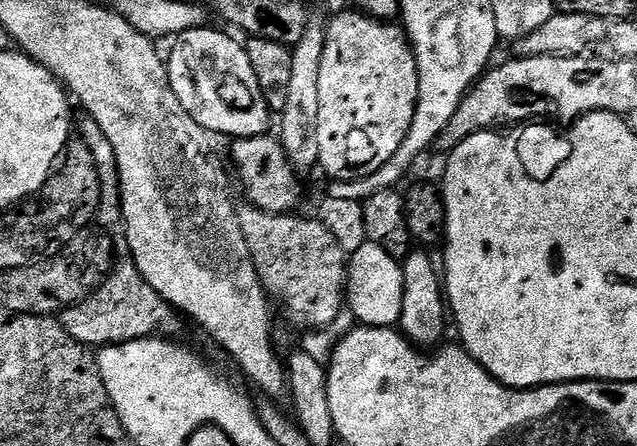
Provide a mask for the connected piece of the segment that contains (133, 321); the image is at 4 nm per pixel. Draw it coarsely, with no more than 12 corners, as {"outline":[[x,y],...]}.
{"outline":[[88,117],[101,174],[95,223],[117,260],[61,327],[100,349],[176,336],[182,316],[129,258],[115,149]]}

